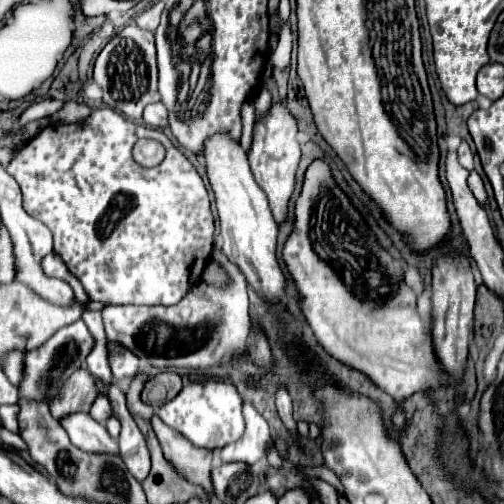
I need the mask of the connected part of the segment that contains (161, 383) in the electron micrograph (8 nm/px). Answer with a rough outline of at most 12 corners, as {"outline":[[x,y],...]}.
{"outline":[[160,372],[146,382],[142,400],[162,406],[182,386],[180,374]]}

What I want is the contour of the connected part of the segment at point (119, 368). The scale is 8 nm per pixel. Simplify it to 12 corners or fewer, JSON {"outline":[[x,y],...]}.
{"outline":[[126,348],[110,352],[114,378],[132,378],[138,356]]}

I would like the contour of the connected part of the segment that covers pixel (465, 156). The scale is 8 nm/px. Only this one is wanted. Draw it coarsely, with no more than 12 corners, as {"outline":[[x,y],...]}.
{"outline":[[468,142],[458,148],[458,160],[466,170],[472,170],[472,150]]}

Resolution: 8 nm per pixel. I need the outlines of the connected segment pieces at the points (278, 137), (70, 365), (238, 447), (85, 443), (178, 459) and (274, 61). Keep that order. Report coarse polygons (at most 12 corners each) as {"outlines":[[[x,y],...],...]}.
{"outlines":[[[282,104],[254,126],[250,168],[286,222],[300,146]],[[82,320],[24,354],[18,396],[50,402],[94,340]],[[244,402],[246,432],[220,450],[222,462],[254,464],[272,442],[266,420]],[[90,414],[60,418],[72,444],[86,452],[118,452]],[[152,418],[164,458],[182,478],[214,496],[214,452]],[[290,24],[280,30],[280,42],[270,56],[276,70],[290,64]]]}

